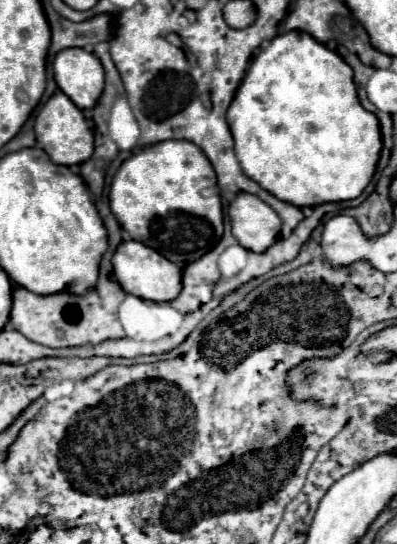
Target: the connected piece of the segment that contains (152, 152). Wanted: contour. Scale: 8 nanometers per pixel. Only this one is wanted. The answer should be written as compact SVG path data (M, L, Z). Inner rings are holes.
M184 139L162 141L120 165L110 187L110 209L134 241L156 249L172 263L188 265L212 251L224 233L220 195L204 195L216 183L214 167L200 147Z

